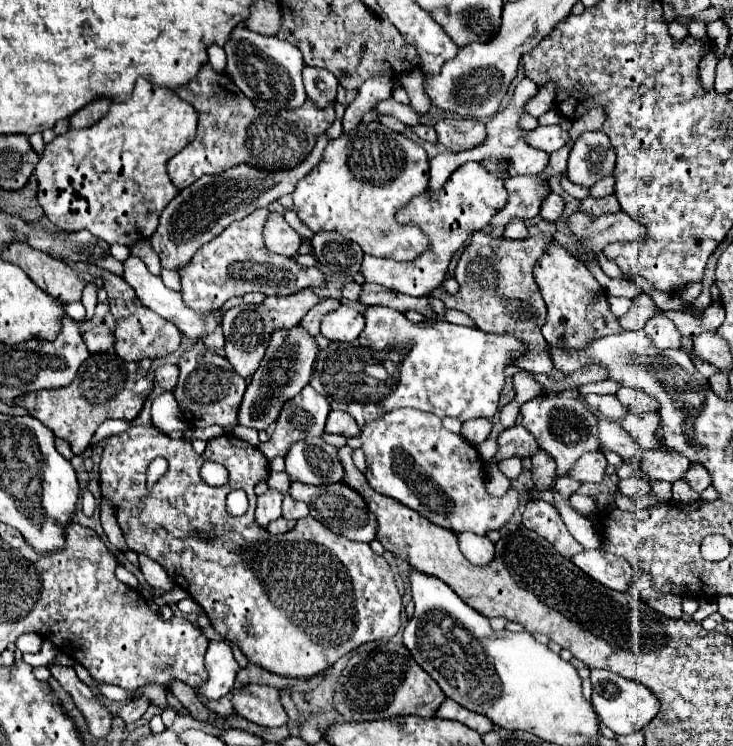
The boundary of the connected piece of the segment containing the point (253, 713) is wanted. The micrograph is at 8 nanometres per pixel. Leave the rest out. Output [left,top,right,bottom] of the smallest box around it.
[232,685,288,727]

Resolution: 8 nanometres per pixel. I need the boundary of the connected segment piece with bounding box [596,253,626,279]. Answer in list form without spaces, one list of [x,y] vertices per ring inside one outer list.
[[[602,253],[596,257],[596,261],[598,261],[598,265],[602,267],[602,271],[604,271],[608,277],[624,277],[624,279],[626,279],[626,275],[622,275],[622,271],[620,271],[612,261],[608,261]]]

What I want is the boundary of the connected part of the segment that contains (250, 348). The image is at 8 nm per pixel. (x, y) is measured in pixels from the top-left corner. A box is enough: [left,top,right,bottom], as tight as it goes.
[222,289,322,379]

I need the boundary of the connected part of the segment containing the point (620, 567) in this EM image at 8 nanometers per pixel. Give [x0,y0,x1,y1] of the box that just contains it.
[572,549,636,593]

